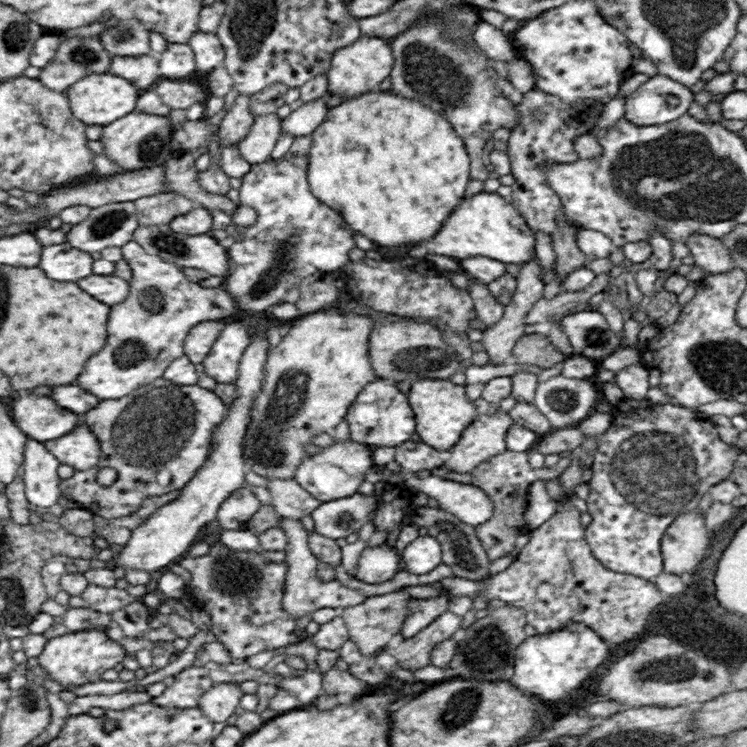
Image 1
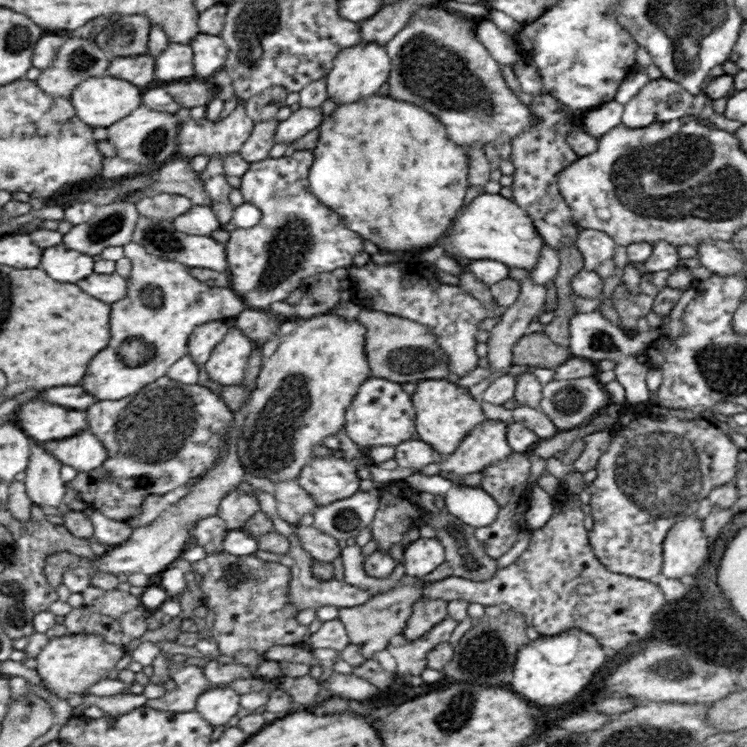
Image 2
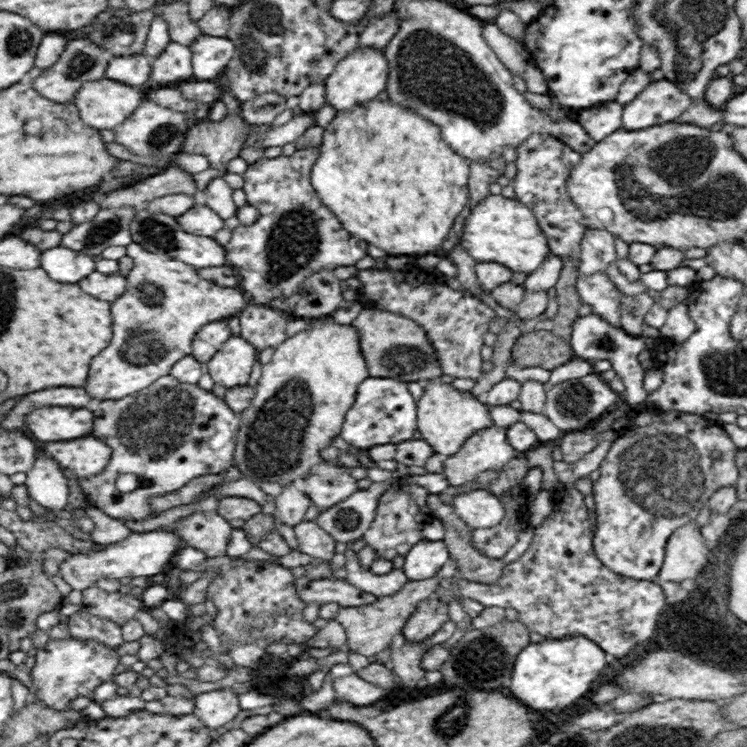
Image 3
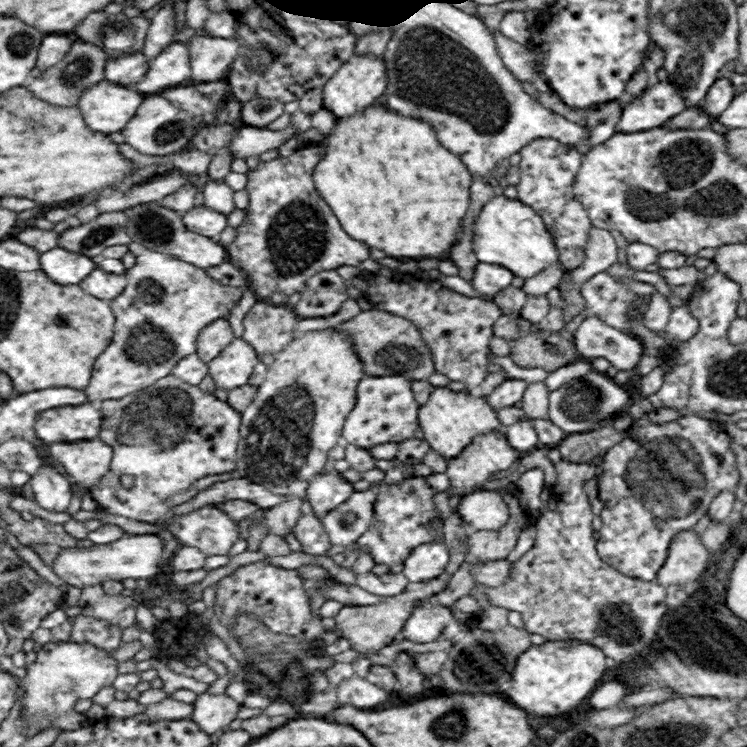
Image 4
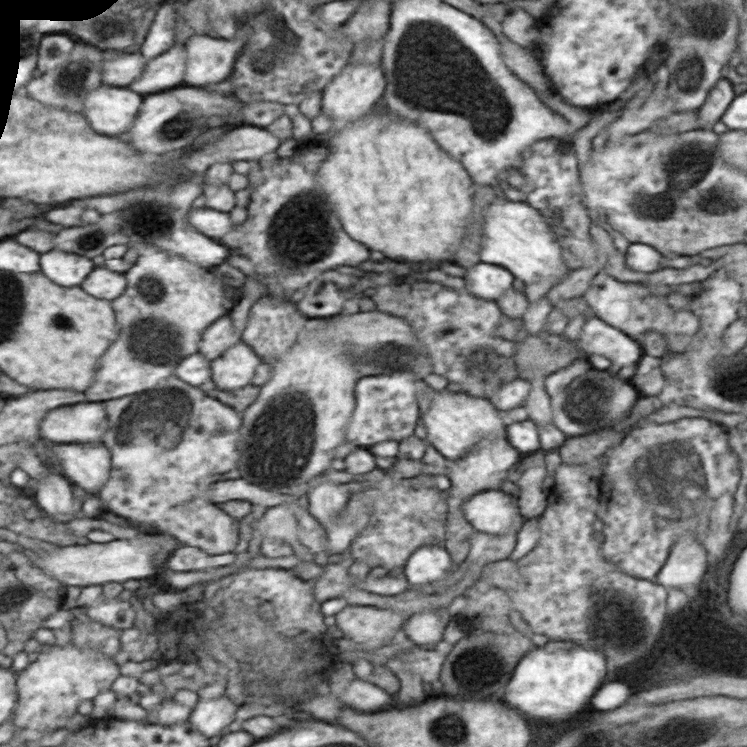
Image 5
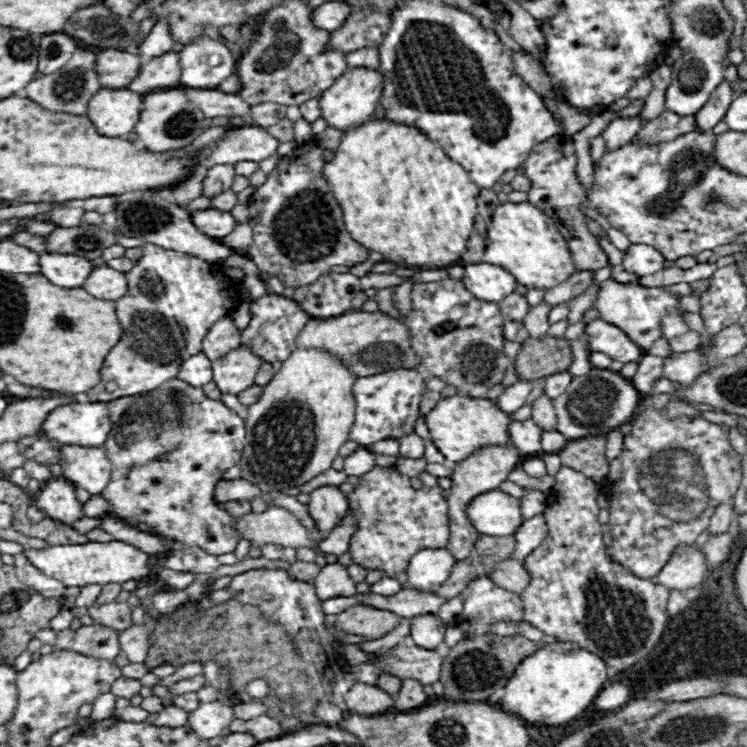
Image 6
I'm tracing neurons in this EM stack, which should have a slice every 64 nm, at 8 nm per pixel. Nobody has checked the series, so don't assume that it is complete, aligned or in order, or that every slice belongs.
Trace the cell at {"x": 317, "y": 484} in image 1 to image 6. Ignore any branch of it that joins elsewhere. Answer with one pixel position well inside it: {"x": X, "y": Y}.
{"x": 327, "y": 506}

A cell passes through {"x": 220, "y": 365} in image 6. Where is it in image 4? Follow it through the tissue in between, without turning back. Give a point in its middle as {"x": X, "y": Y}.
{"x": 232, "y": 369}

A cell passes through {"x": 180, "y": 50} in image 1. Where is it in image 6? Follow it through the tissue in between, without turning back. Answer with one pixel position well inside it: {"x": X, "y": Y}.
{"x": 166, "y": 72}

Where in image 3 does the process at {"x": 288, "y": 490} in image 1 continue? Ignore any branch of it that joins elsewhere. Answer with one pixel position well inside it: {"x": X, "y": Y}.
{"x": 290, "y": 505}

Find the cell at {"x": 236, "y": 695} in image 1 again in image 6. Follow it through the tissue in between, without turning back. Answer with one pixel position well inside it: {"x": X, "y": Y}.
{"x": 208, "y": 719}

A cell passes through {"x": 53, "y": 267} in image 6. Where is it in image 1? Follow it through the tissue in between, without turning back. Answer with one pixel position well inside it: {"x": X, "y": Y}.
{"x": 62, "y": 263}

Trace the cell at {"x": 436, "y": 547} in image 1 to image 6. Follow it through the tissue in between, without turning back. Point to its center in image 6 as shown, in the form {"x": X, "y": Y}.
{"x": 428, "y": 569}

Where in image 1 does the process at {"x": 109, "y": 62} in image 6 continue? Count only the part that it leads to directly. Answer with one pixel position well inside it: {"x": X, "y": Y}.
{"x": 145, "y": 70}

